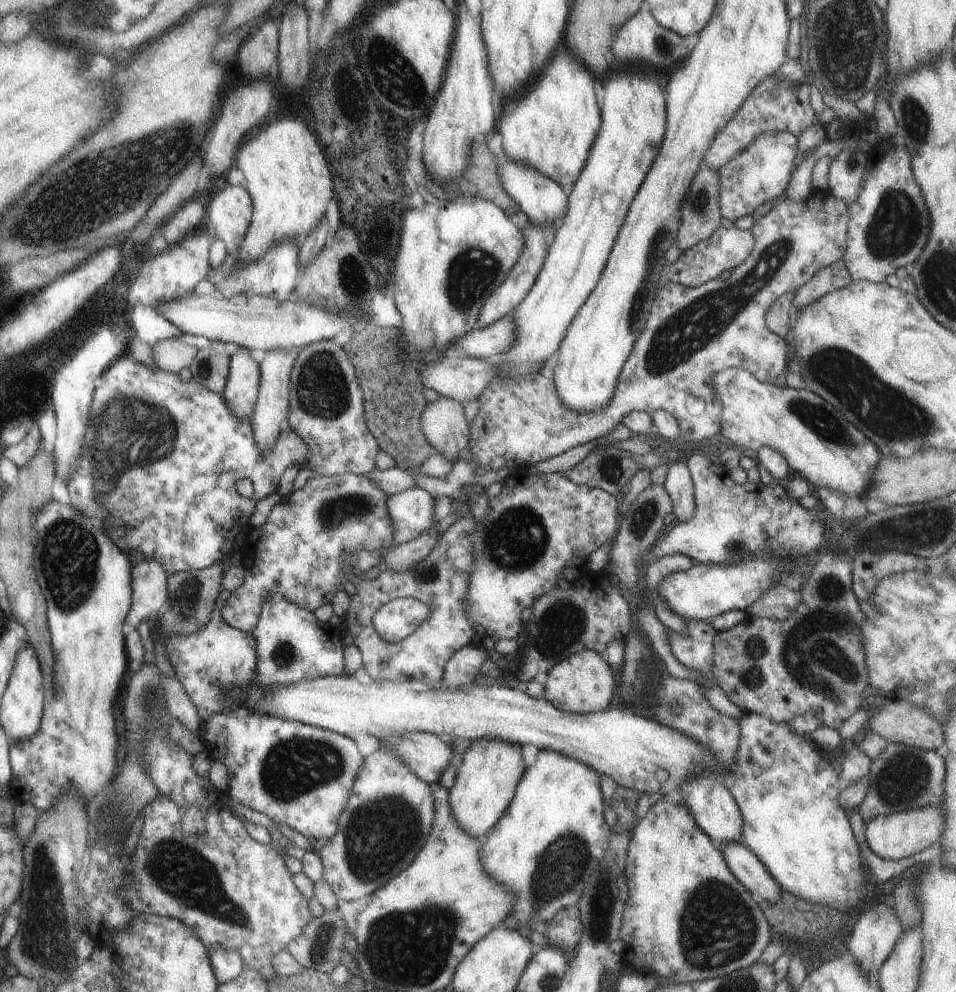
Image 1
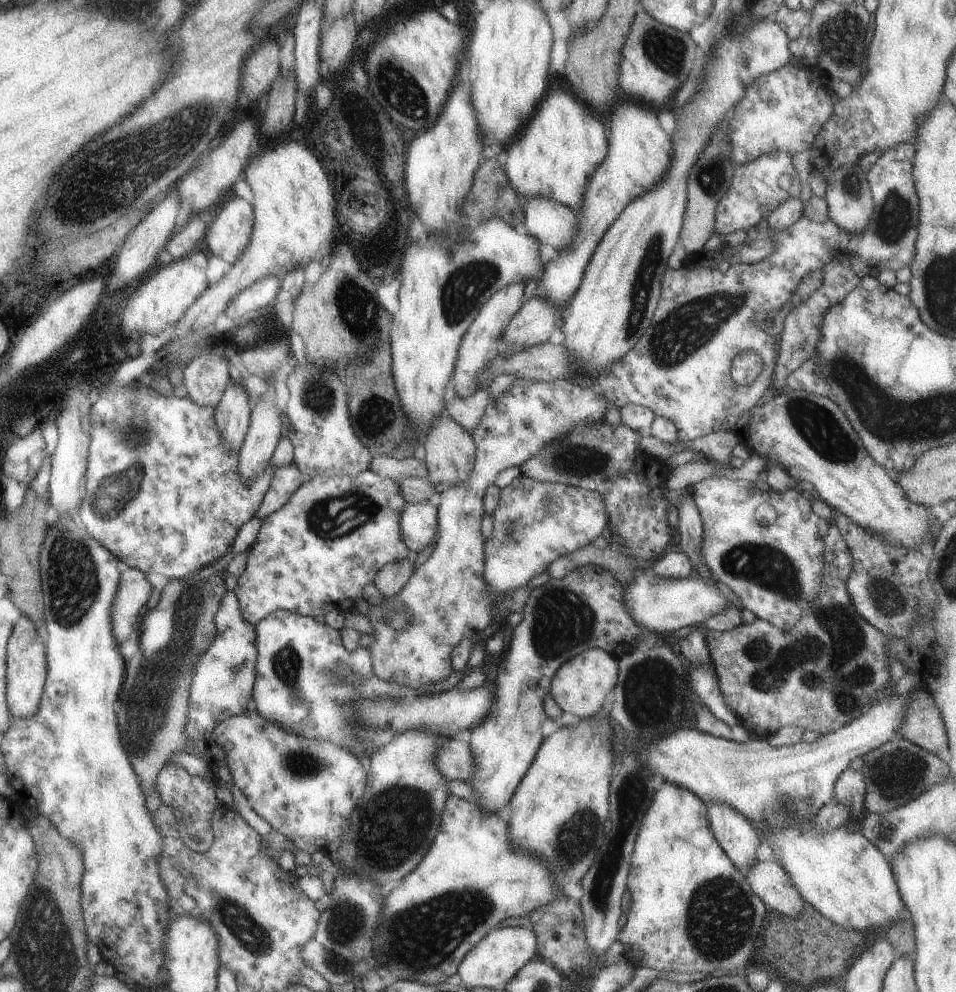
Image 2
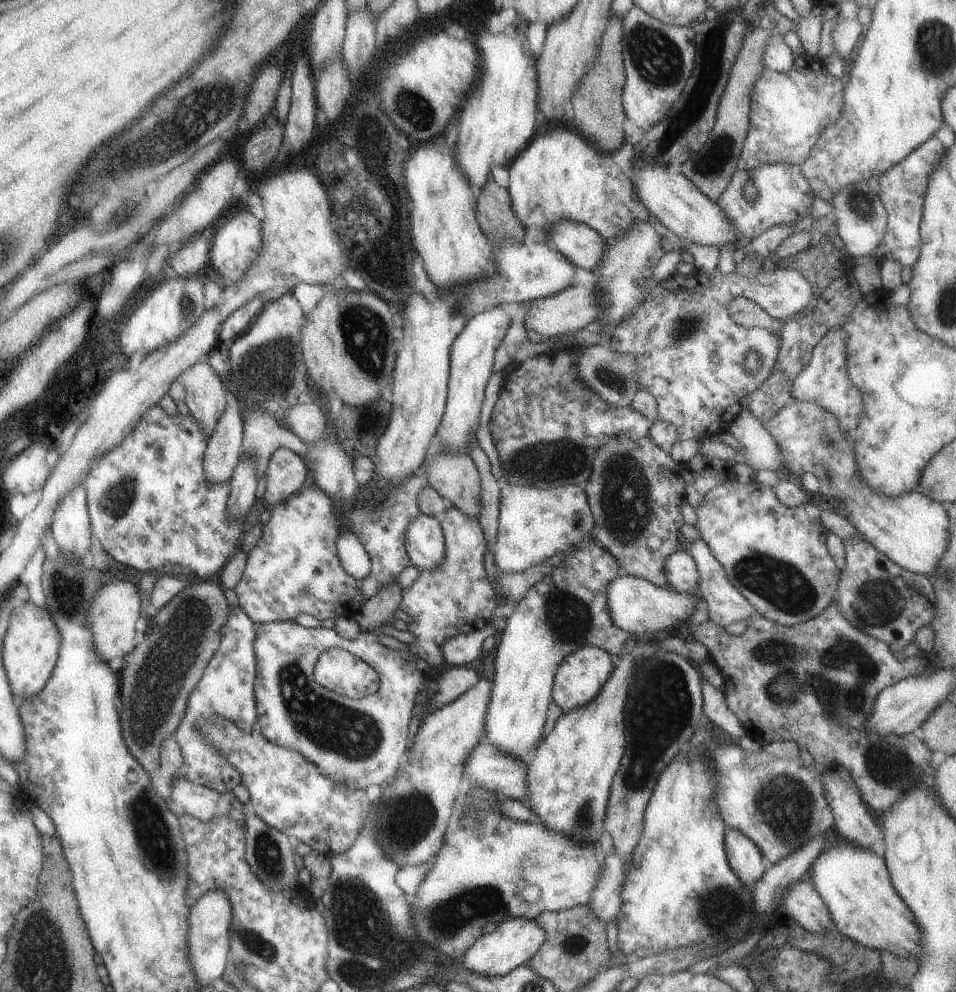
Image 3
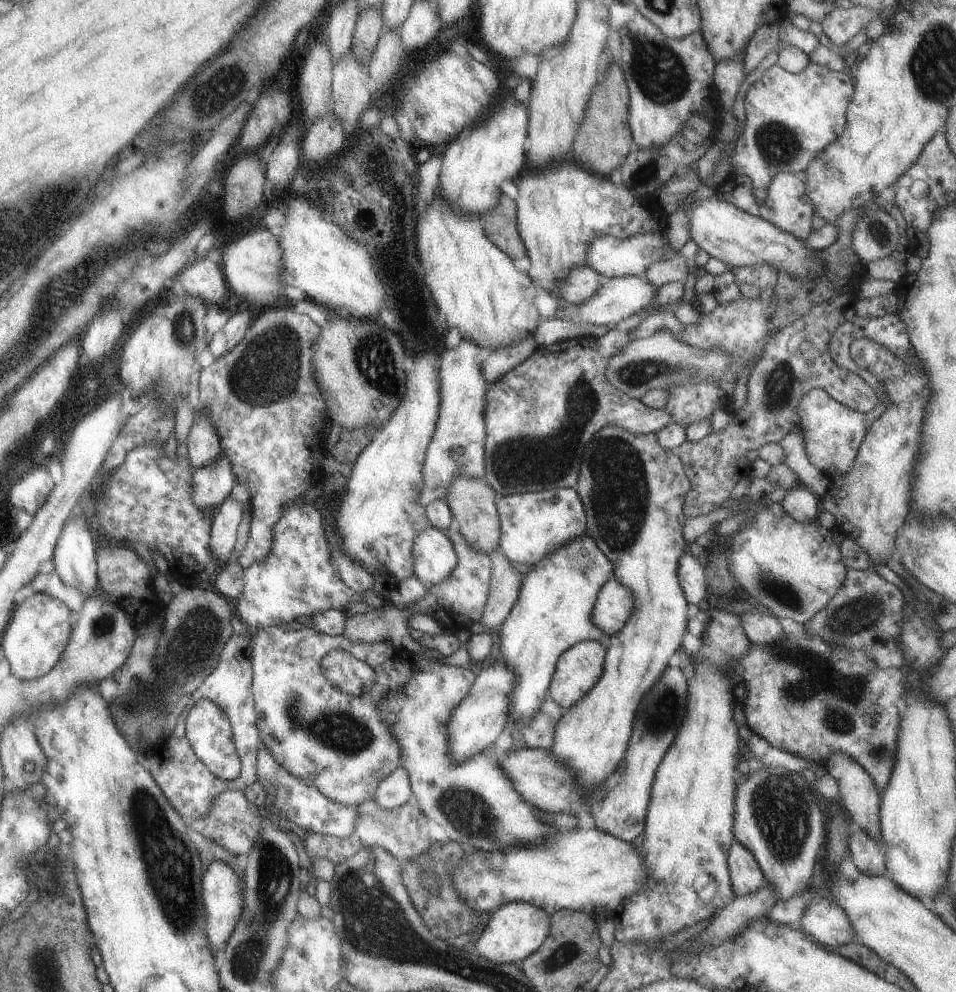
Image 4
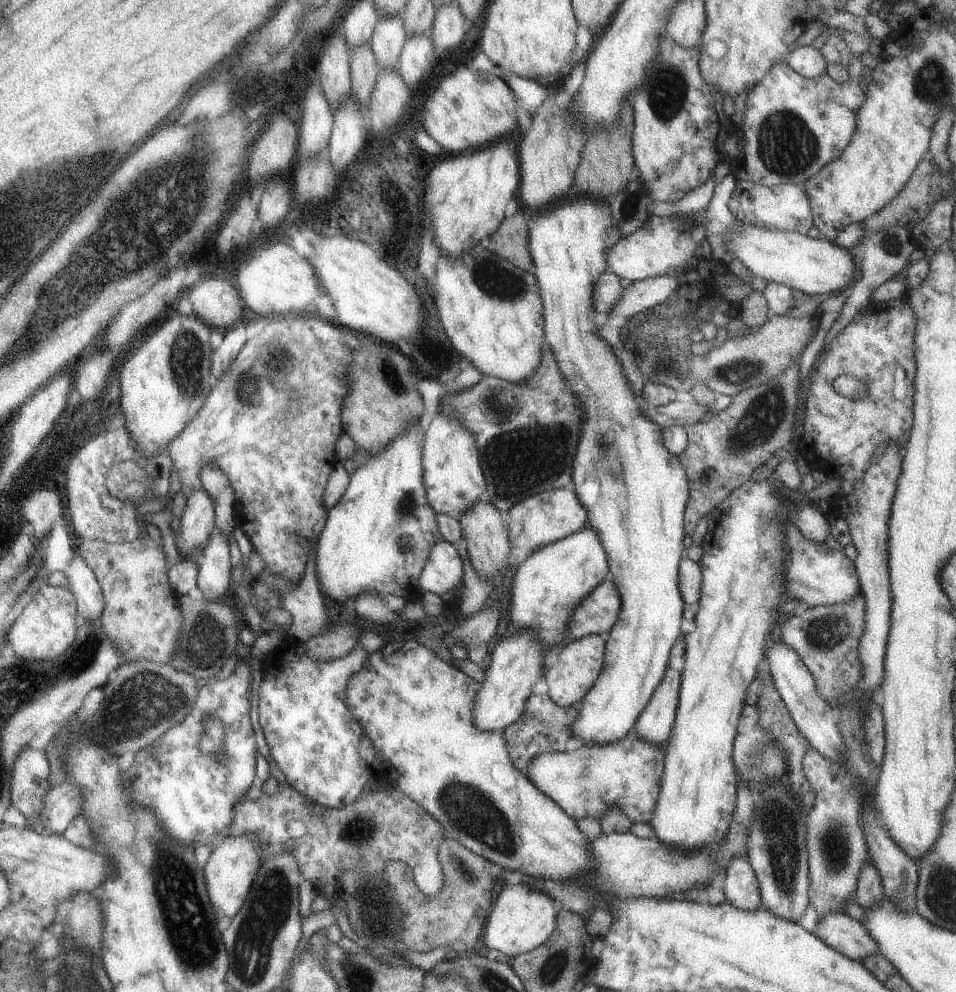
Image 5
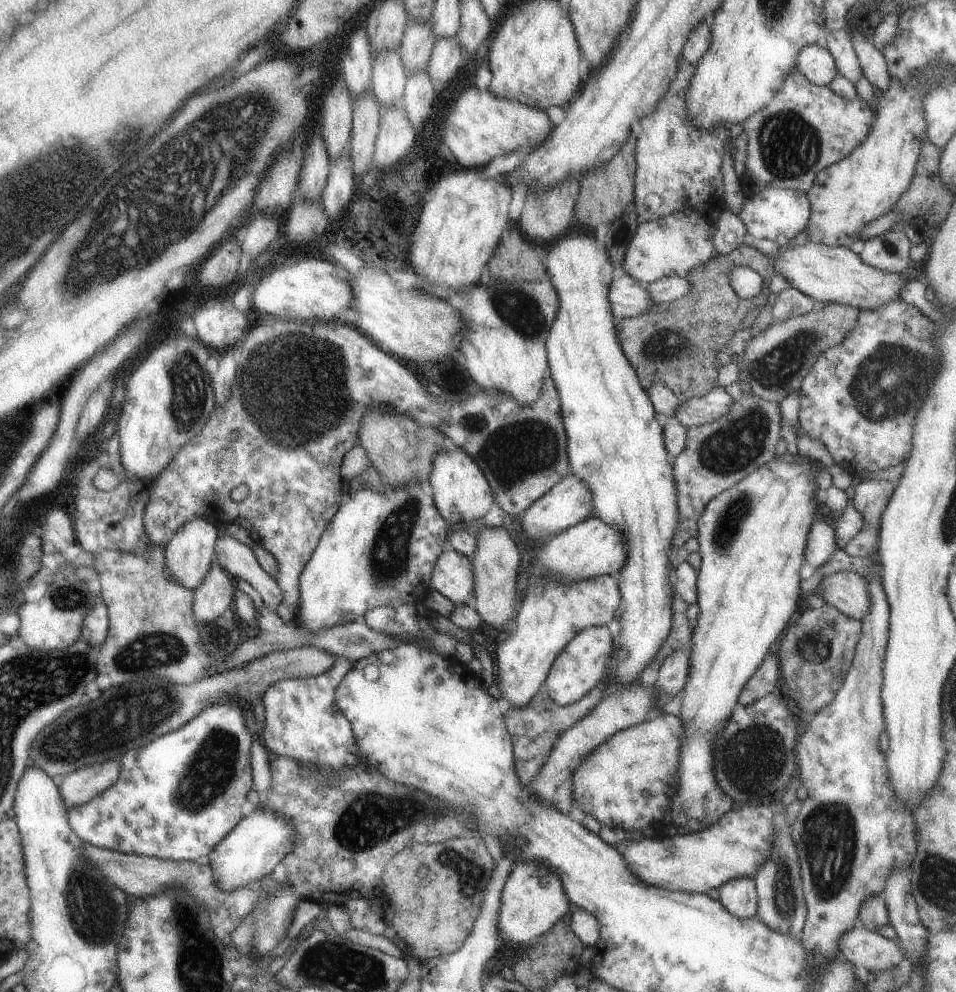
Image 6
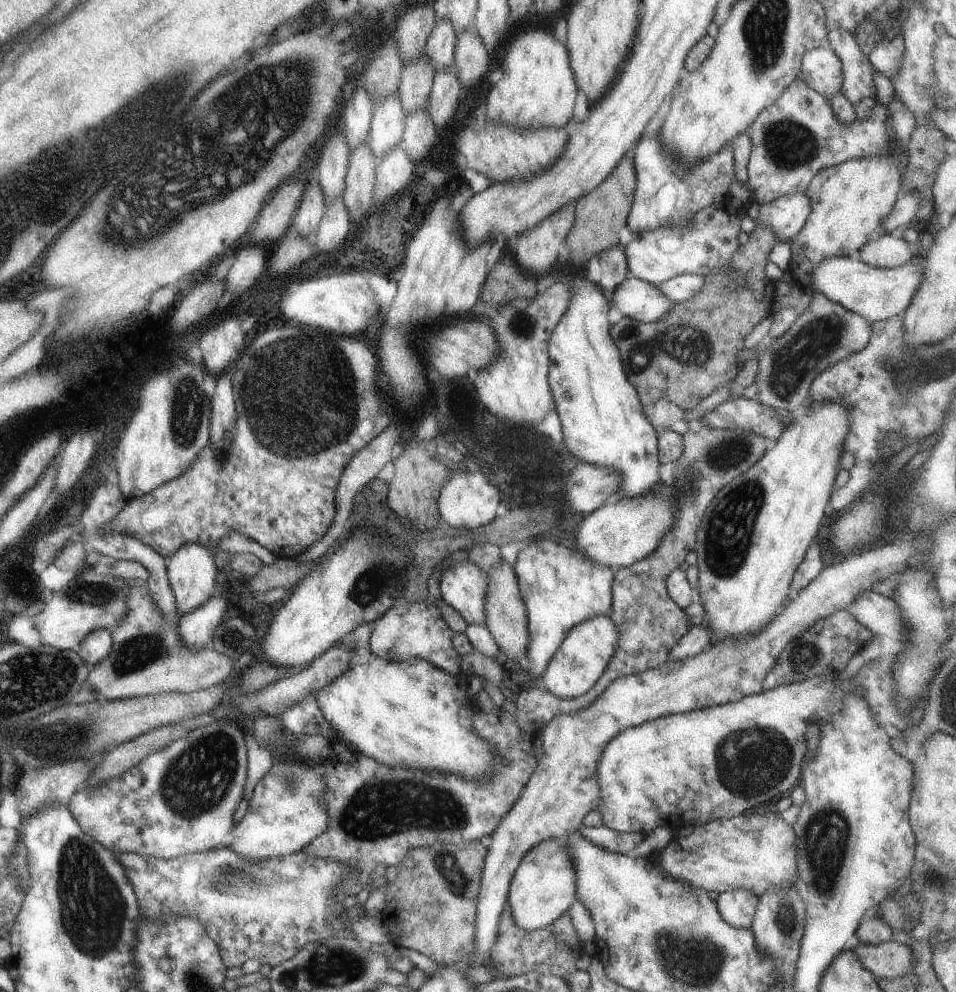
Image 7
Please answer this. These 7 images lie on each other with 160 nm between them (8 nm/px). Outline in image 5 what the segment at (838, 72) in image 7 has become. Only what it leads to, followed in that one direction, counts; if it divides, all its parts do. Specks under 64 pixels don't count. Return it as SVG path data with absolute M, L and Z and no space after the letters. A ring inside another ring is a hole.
M811 45L791 49L784 63L788 64L791 70L808 79L825 73L828 65L820 50L811 47Z

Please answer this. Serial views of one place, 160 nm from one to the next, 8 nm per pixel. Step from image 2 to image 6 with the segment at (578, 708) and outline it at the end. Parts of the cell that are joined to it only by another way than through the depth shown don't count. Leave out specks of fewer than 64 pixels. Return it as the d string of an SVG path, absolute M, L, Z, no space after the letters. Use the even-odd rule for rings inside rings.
M605 625L589 627L575 634L555 657L542 682L548 697L556 705L568 705L585 696L604 678L611 649L612 638Z

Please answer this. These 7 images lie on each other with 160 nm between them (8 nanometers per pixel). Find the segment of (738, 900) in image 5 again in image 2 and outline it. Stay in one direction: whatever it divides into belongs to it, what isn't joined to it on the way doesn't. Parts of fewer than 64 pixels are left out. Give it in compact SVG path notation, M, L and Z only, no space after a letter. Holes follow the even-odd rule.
M705 803L708 825L727 858L745 874L754 863L760 834L742 814L723 803Z

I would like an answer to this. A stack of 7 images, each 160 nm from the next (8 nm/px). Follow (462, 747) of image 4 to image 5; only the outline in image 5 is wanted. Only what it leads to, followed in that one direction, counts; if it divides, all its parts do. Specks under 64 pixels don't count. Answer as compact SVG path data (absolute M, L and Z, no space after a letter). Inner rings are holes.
M516 631L512 635L500 640L491 650L483 683L475 693L472 723L478 732L501 732L508 724L517 720L523 712L525 701L531 695L531 686L545 672L544 648L536 634L533 631Z

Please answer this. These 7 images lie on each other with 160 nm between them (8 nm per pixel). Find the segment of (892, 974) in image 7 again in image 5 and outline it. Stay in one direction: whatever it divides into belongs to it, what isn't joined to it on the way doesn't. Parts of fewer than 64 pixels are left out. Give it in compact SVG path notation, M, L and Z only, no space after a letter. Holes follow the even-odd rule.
M844 911L827 913L817 921L813 934L835 952L854 961L878 953L875 941L863 924L851 919Z

